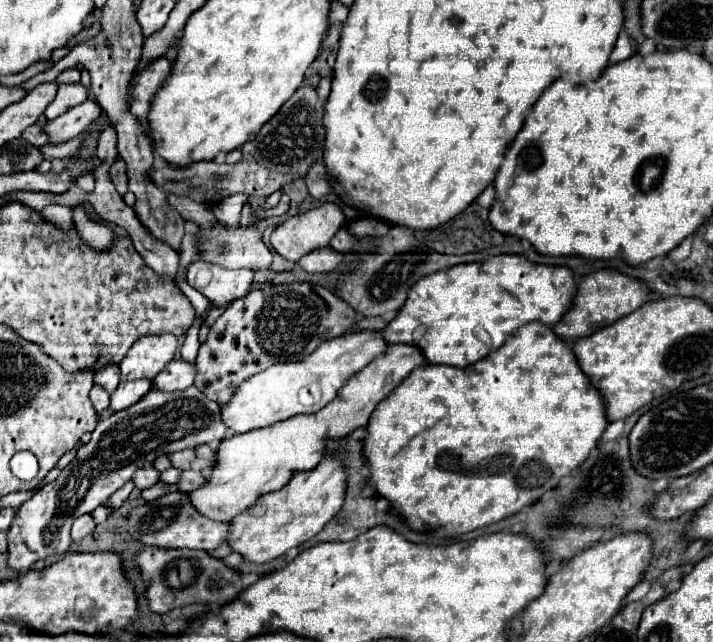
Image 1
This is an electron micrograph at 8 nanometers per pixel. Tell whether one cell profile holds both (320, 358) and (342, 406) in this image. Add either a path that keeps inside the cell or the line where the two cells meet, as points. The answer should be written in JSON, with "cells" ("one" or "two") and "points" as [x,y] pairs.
{"cells":"two","points":[[302,414],[316,413],[331,401],[334,401],[339,389],[367,365]]}

